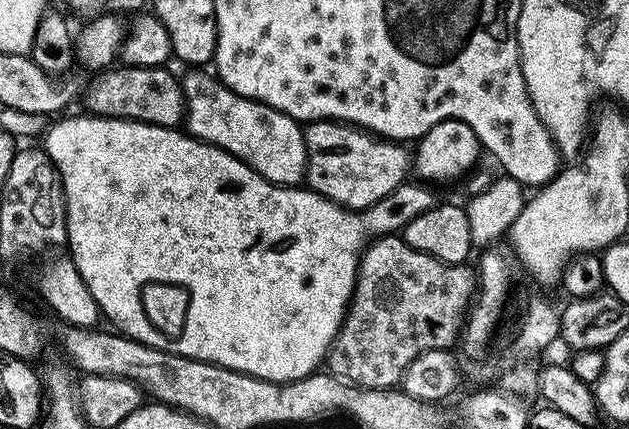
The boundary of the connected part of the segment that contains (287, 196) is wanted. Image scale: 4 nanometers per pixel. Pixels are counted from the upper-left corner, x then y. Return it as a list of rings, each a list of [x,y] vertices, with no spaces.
[[[80,112],[74,118],[65,118],[69,116],[61,116],[56,119],[57,122],[53,127],[50,125],[44,131],[45,143],[43,149],[49,155],[49,159],[55,165],[61,175],[67,176],[63,182],[63,207],[65,206],[65,218],[69,221],[69,250],[68,253],[73,259],[75,268],[79,268],[79,276],[83,276],[83,284],[87,284],[87,288],[91,288],[91,296],[95,296],[95,304],[101,309],[104,321],[110,327],[116,328],[127,338],[133,338],[137,342],[142,342],[148,346],[154,346],[160,350],[166,350],[169,354],[182,354],[184,358],[194,358],[200,362],[213,362],[216,366],[226,366],[228,370],[237,370],[240,374],[250,374],[256,378],[262,378],[268,382],[294,382],[300,378],[305,378],[309,374],[314,373],[318,369],[317,366],[326,361],[329,353],[329,346],[333,343],[333,337],[341,330],[341,322],[345,319],[345,312],[349,308],[349,303],[353,296],[353,285],[357,282],[357,265],[361,262],[361,253],[365,251],[366,245],[375,238],[383,238],[392,235],[394,232],[400,231],[405,227],[410,218],[419,216],[423,208],[438,205],[439,198],[433,195],[434,187],[429,184],[422,184],[417,180],[406,181],[397,190],[392,190],[387,197],[379,200],[375,204],[371,204],[365,210],[346,210],[344,206],[335,204],[331,200],[327,200],[321,194],[316,194],[314,190],[302,188],[301,186],[276,186],[274,182],[268,182],[263,176],[259,176],[259,172],[255,172],[243,160],[239,160],[235,156],[231,156],[226,150],[221,150],[217,146],[212,146],[206,142],[200,142],[188,132],[182,132],[177,128],[167,126],[152,126],[146,122],[132,122],[126,118],[102,118],[100,114],[91,114],[88,112]]]

